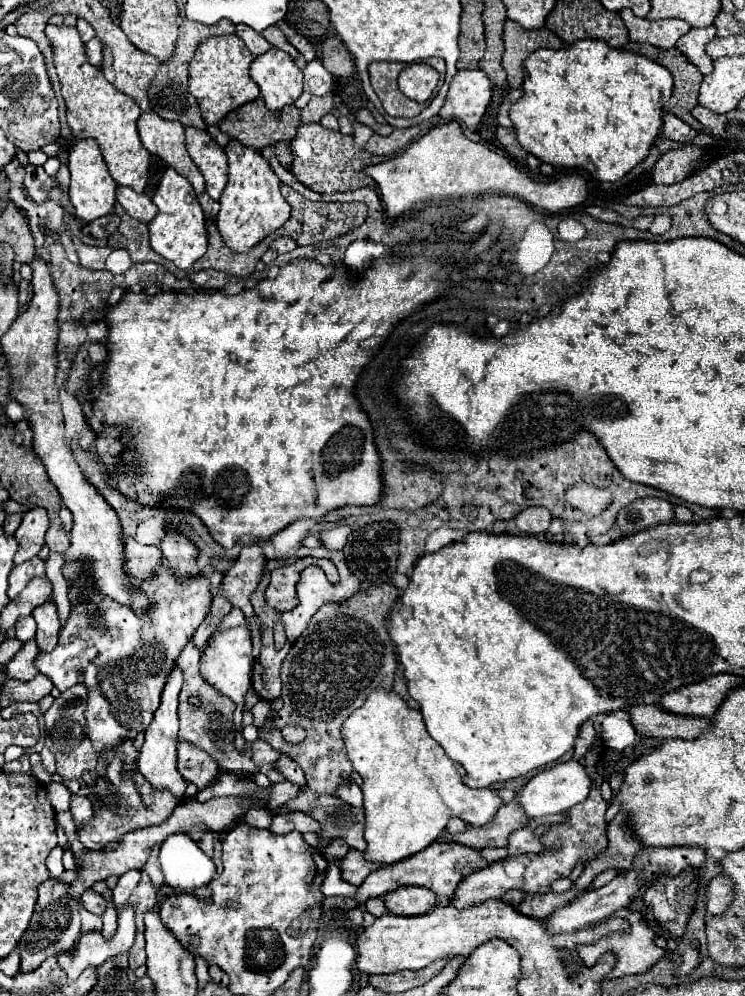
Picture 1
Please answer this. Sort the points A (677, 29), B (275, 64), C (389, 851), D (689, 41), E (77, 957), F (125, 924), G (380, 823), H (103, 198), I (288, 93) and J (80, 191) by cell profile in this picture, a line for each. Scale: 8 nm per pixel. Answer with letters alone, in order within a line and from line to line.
A
B I
C G
D
E F
H J

